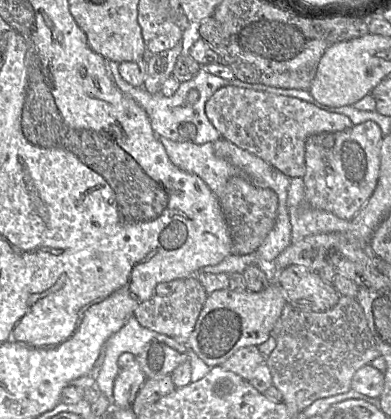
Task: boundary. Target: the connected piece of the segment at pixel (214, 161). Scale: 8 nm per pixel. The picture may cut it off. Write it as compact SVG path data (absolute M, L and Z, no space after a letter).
M181 124L179 132L190 141L179 142L159 137L169 159L181 170L199 176L217 197L222 194L231 177L245 175L238 167L216 156L213 142L193 143L197 133L194 124Z

